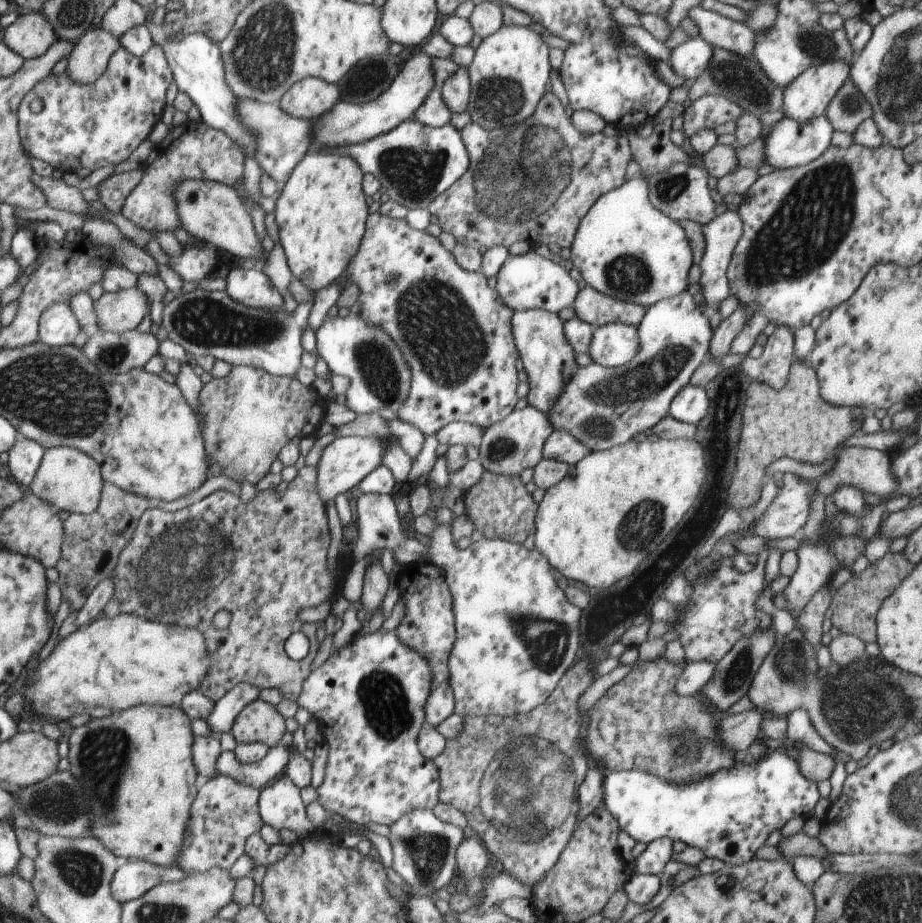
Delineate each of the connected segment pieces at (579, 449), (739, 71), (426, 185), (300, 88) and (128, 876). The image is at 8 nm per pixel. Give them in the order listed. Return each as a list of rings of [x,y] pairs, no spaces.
[[[558,429],[546,440],[543,447],[543,459],[553,459],[565,464],[576,465],[585,458],[591,449],[569,431]]]
[[[714,47],[714,56],[708,68],[696,78],[690,88],[690,100],[696,101],[705,95],[721,95],[730,101],[736,102],[752,115],[760,116],[766,112],[775,112],[783,106],[783,90],[774,85],[761,70],[754,56],[738,56],[722,48]]]
[[[415,118],[406,120],[393,130],[371,140],[345,145],[343,148],[332,150],[332,152],[324,150],[322,153],[340,153],[353,159],[360,166],[363,175],[369,173],[378,176],[379,182],[388,192],[390,199],[402,204],[408,211],[418,208],[428,209],[428,206],[440,194],[443,194],[458,178],[464,175],[469,166],[469,155],[463,144],[460,131],[450,124],[442,127],[428,127]]]
[[[304,78],[286,92],[279,106],[291,116],[318,120],[330,113],[338,100],[340,90],[336,83],[328,83],[320,78]]]
[[[139,859],[123,860],[113,877],[113,898],[124,905],[130,900],[140,899],[158,884],[180,881],[186,876],[177,865],[160,867]]]

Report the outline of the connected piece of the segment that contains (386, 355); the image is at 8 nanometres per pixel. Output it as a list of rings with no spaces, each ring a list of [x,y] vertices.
[[[350,313],[348,316],[326,316],[315,333],[315,351],[324,359],[330,373],[350,379],[345,395],[345,406],[348,409],[356,415],[364,415],[377,412],[383,407],[396,412],[404,405],[413,378],[411,369],[400,348],[380,325],[372,325]]]

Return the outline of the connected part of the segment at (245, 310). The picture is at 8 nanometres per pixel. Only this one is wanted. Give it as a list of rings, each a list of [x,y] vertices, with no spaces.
[[[195,290],[176,294],[165,306],[162,323],[169,339],[194,356],[213,356],[232,367],[248,366],[261,369],[273,376],[296,379],[301,370],[302,335],[308,328],[308,318],[314,300],[298,304],[293,311],[262,309],[245,306],[225,292]]]

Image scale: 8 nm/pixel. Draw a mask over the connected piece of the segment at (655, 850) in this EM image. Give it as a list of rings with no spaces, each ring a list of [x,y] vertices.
[[[656,838],[648,843],[646,850],[635,859],[635,873],[638,875],[658,875],[673,858],[673,841],[670,838]]]

